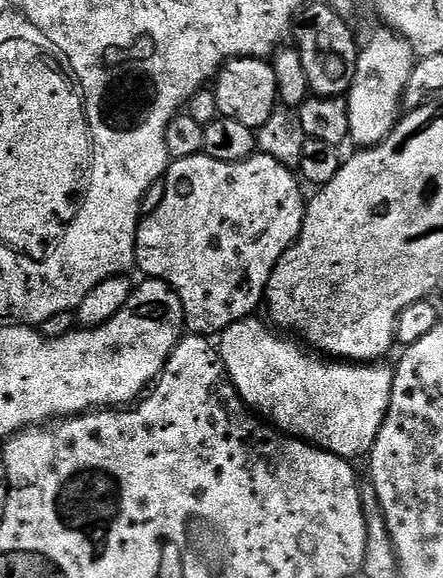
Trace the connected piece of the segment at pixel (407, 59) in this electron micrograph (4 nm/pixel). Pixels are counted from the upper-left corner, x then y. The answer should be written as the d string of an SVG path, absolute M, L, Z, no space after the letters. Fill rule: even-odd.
M389 29L381 30L367 43L361 44L354 80L345 96L350 139L358 142L357 146L362 149L375 147L394 132L394 127L404 111L402 98L416 62L409 41Z

